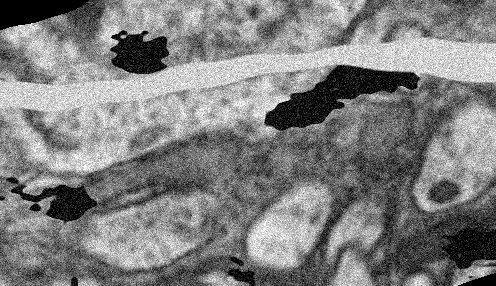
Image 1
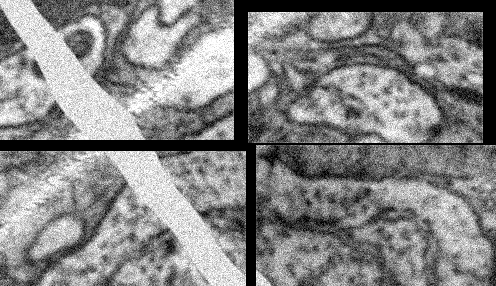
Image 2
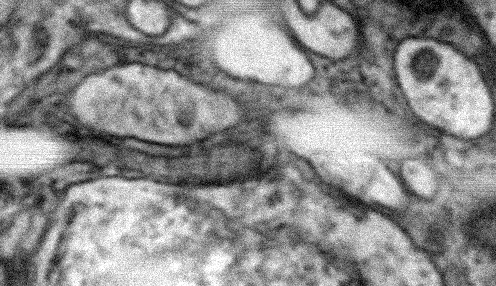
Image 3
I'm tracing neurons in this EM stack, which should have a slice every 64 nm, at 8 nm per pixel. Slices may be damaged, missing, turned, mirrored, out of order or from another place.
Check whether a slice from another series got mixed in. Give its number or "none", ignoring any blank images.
none

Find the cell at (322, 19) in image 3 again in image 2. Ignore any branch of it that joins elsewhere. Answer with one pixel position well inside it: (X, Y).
(146, 44)

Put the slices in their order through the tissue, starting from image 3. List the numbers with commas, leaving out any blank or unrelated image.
3, 1, 2

